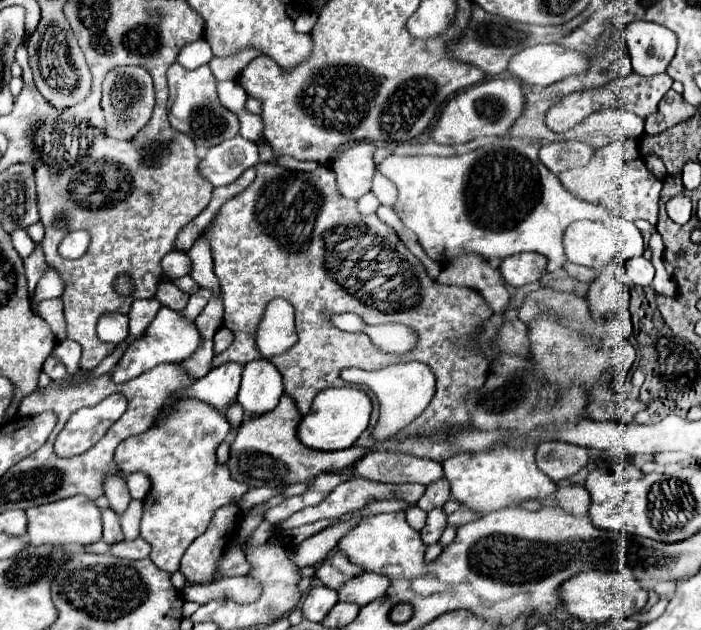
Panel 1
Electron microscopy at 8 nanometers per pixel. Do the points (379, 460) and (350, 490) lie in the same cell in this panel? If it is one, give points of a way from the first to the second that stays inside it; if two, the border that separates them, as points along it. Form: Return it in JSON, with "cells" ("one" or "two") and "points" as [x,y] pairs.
{"cells":"two","points":[[357,476],[362,476],[364,479],[378,483],[413,483],[423,485],[424,487],[426,487]]}

